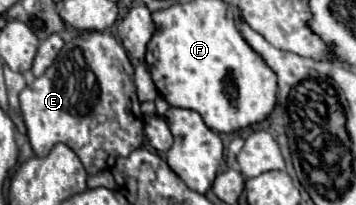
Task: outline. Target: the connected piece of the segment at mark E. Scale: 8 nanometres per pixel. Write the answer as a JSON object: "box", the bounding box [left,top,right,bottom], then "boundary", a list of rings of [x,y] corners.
{"box":[20,31,144,175],"boundary":[[[86,31],[68,41],[46,73],[20,93],[20,107],[34,153],[44,157],[56,143],[64,143],[80,157],[88,175],[110,169],[118,157],[130,155],[144,143],[134,67],[110,33]]]}

